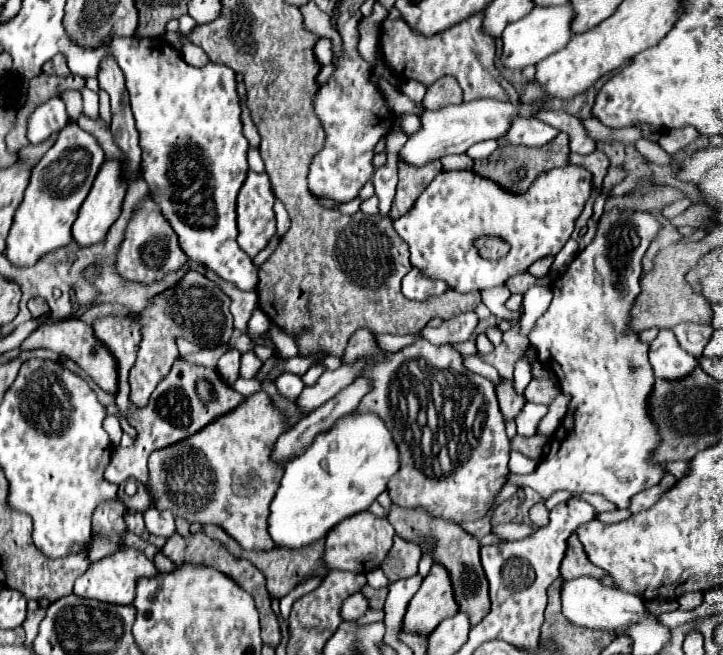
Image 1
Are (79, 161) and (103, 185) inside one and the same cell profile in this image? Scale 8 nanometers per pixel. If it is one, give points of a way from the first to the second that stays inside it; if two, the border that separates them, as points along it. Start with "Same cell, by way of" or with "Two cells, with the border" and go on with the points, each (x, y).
Two cells, with the border (73, 241), (71, 235), (72, 226), (78, 217), (84, 200), (90, 193), (90, 188), (92, 188), (92, 184), (102, 164), (108, 158)

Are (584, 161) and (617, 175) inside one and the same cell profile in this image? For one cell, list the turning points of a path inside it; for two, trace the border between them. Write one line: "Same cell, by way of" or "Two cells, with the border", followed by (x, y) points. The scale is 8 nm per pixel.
Two cells, with the border (602, 192), (604, 178), (608, 173), (609, 167), (611, 167)

